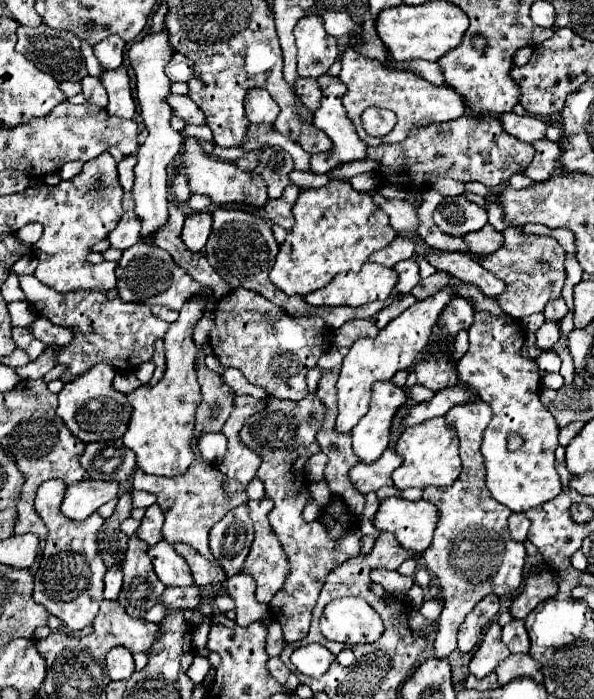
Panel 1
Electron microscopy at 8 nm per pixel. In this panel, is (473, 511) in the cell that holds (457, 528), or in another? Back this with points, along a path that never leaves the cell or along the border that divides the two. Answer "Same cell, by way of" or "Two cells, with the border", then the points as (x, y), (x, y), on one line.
Same cell, by way of (466, 521)

